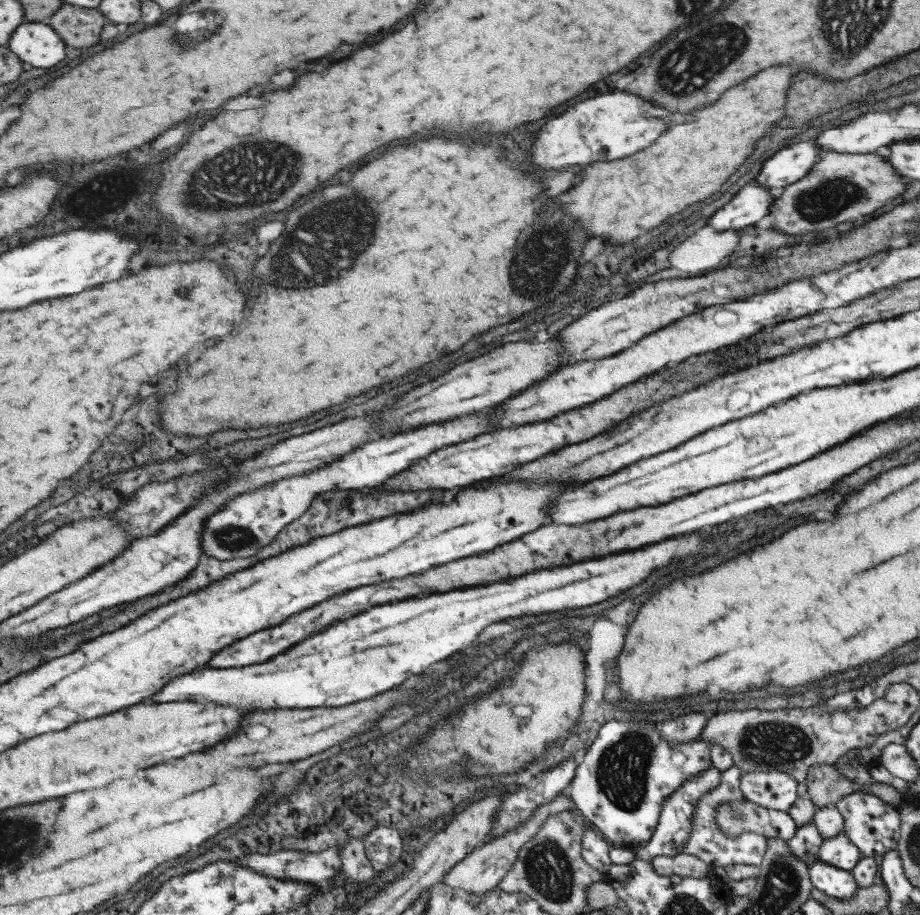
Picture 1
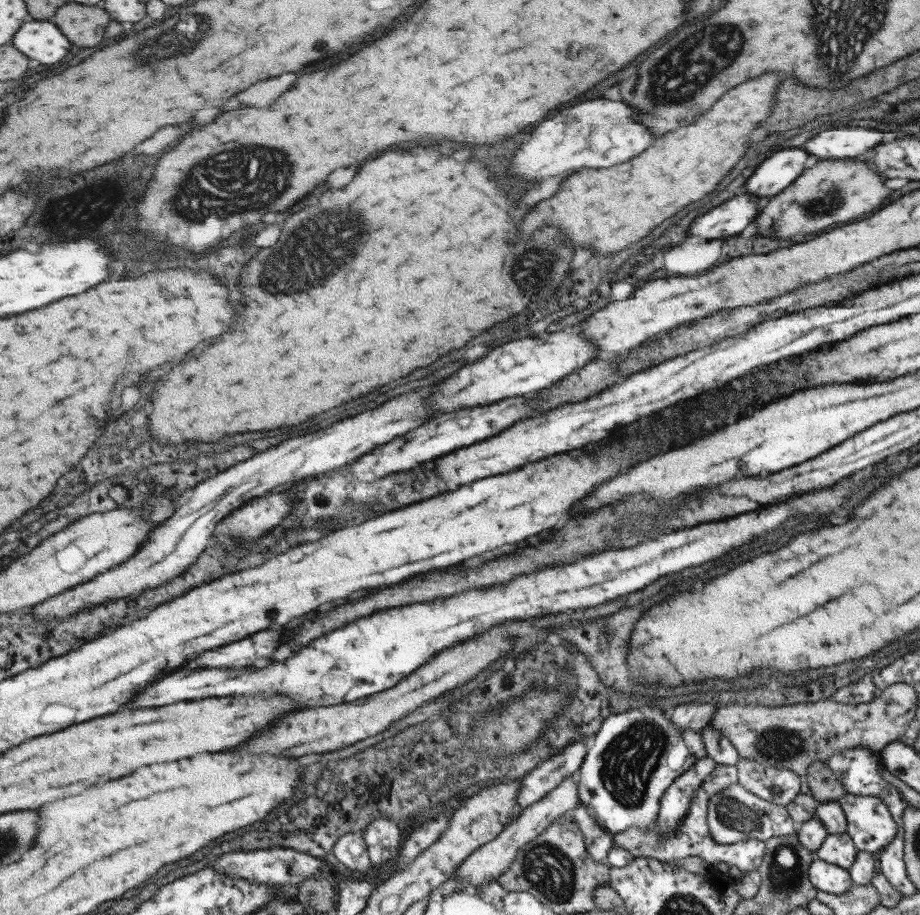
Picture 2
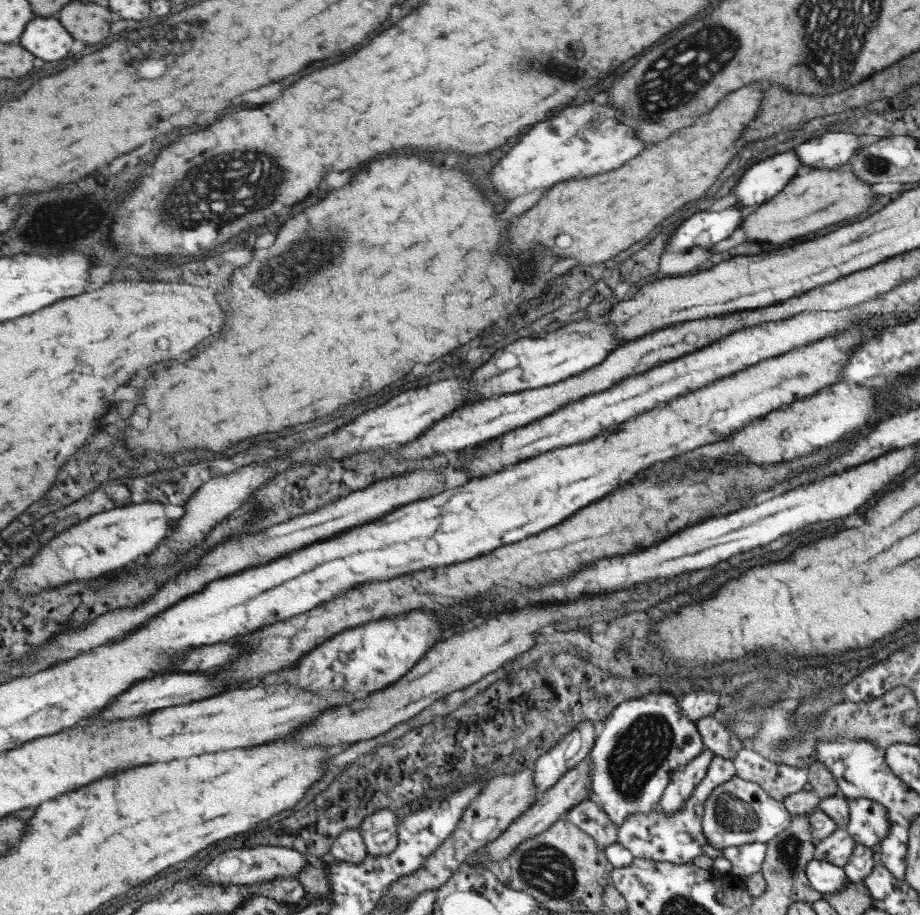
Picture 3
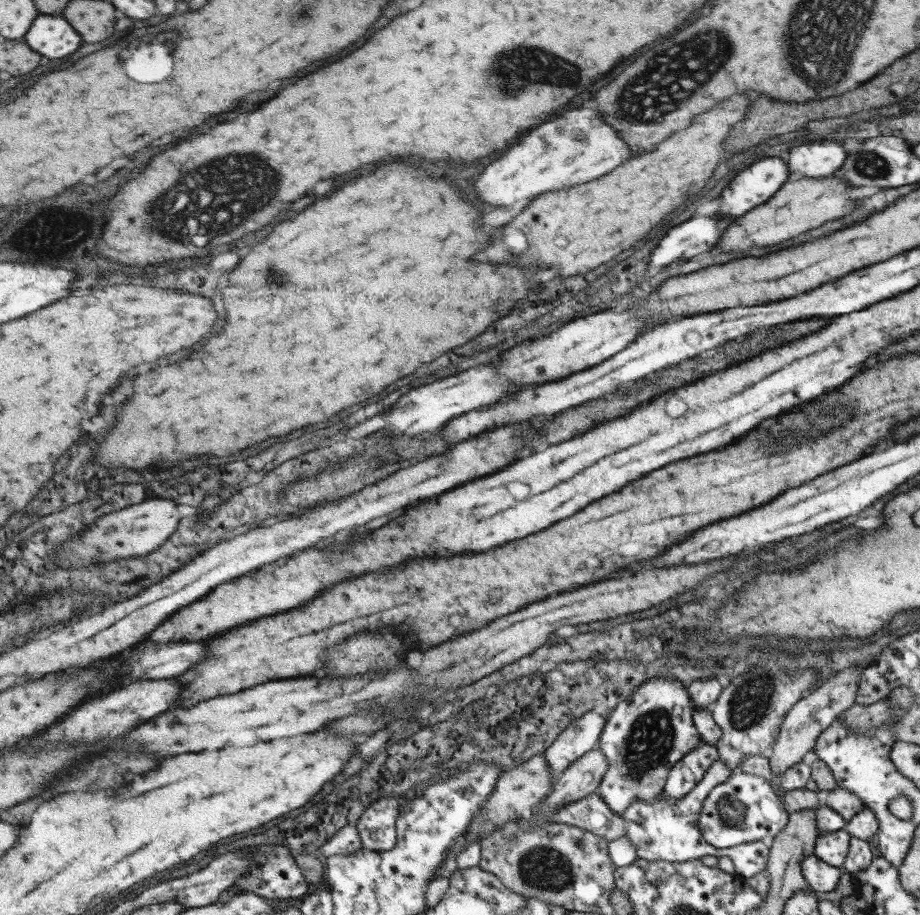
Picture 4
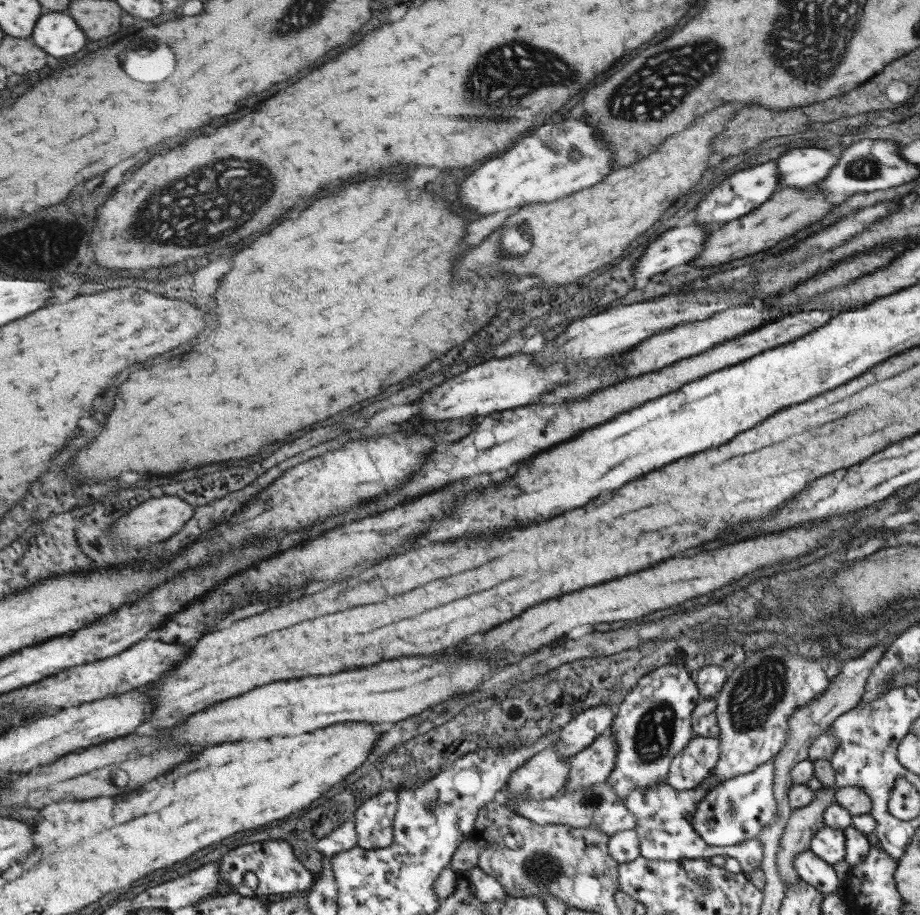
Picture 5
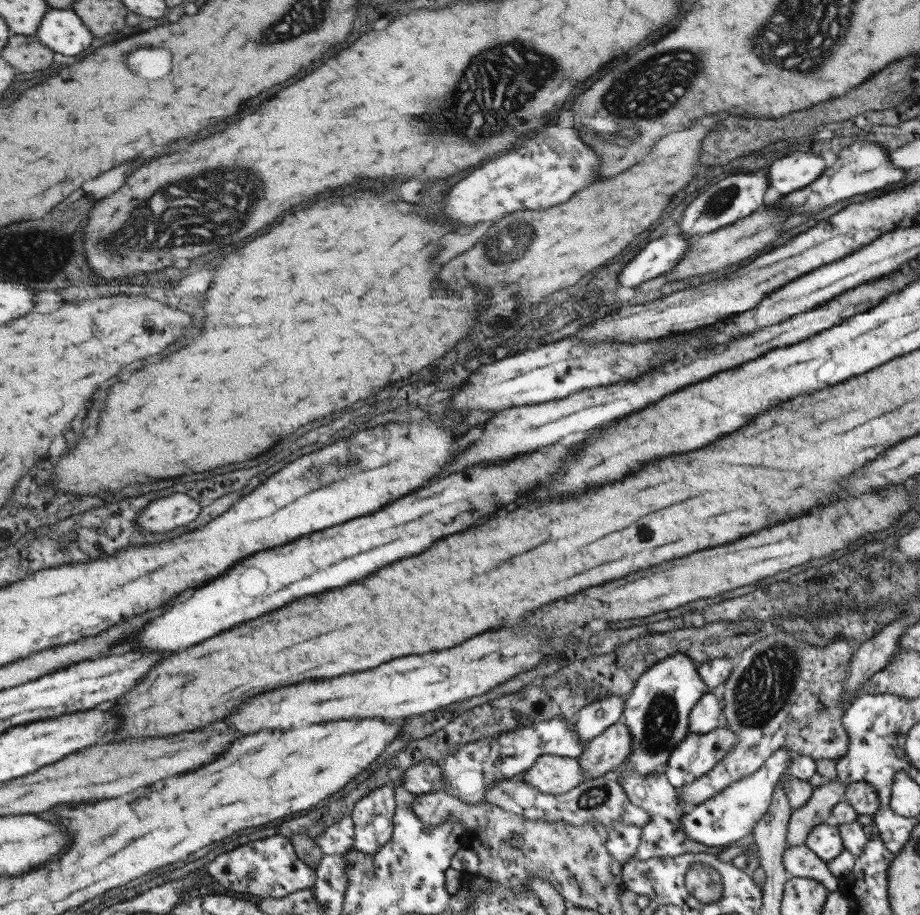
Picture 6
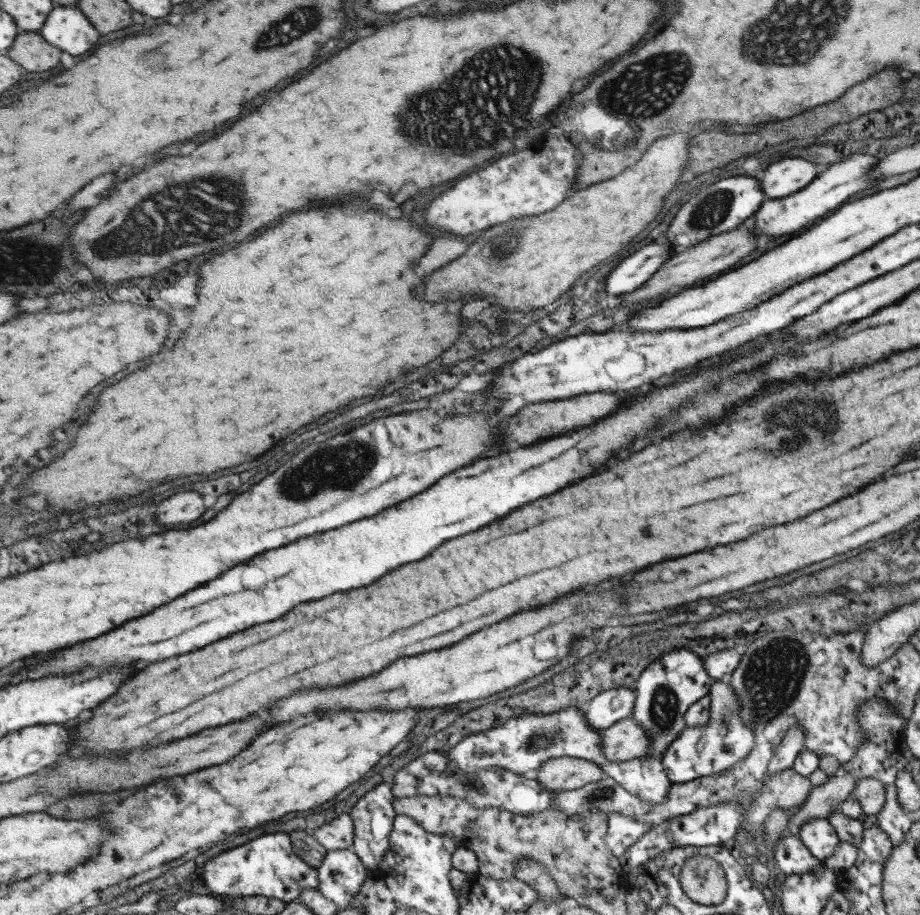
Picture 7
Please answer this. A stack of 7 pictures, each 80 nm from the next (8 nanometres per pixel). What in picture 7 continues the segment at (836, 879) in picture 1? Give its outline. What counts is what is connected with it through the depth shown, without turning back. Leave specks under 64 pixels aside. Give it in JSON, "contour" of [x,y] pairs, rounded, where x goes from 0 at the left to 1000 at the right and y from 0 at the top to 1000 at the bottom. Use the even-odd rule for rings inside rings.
{"contour":[[[853,911],[846,918],[841,927],[840,940],[853,957],[882,954],[891,946],[891,940],[875,927],[865,913]]]}

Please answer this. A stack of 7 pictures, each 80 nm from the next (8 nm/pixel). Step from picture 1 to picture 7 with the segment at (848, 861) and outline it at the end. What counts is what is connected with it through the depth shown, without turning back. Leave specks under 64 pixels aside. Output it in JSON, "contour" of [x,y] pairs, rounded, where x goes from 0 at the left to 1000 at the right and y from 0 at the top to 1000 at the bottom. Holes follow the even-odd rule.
{"contour":[[[878,894],[870,903],[866,916],[891,941],[903,936],[913,919],[903,899],[895,894]]]}

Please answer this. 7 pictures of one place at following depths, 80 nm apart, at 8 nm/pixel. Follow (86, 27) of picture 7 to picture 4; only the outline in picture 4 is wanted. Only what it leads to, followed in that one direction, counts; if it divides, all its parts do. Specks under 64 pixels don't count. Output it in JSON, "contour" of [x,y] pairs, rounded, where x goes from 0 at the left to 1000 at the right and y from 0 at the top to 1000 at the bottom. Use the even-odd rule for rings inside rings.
{"contour":[[[42,16],[36,31],[25,44],[42,59],[51,63],[71,63],[79,59],[90,46],[88,39],[79,33],[79,28],[71,20]]]}

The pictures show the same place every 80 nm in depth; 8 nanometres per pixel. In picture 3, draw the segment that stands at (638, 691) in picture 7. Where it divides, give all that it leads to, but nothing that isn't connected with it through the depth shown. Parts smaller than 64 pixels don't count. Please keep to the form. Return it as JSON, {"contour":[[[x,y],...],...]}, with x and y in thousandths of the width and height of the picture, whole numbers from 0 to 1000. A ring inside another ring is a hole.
{"contour":[[[705,758],[677,767],[662,783],[658,783],[650,795],[645,815],[638,824],[641,826],[641,864],[636,873],[646,877],[671,904],[685,890],[705,890],[716,883],[715,877],[727,849],[740,842],[754,826],[762,824],[764,815],[761,803],[754,789],[739,779],[738,763],[736,765],[732,760]]]}

